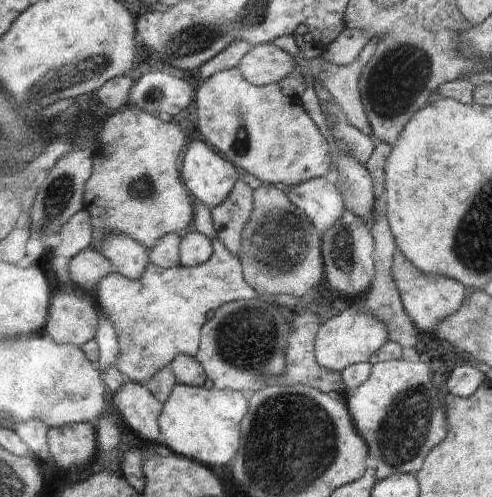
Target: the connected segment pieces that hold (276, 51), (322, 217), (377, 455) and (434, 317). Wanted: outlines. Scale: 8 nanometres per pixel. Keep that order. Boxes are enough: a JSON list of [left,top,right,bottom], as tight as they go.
[[240,43,296,86],[287,176,345,232],[348,360,448,480],[390,250,466,332]]

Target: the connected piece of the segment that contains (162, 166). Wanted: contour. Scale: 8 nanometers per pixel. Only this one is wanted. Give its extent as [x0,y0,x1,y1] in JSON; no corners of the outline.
[84,105,197,251]

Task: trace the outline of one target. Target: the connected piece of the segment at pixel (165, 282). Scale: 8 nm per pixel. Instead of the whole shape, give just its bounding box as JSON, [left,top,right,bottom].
[96,238,257,383]

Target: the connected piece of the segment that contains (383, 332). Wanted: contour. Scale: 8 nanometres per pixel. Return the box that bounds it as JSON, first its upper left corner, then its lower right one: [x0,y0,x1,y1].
[316,305,389,373]

